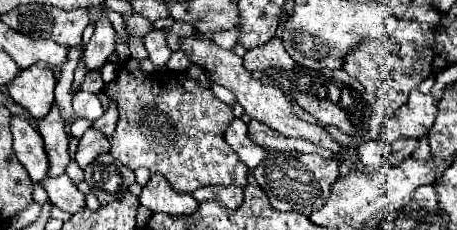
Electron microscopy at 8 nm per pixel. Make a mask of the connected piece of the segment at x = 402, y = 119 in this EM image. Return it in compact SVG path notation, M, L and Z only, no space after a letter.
M413 90L407 104L401 106L393 116L383 122L381 140L393 142L397 138L427 136L437 116L437 98L433 94L423 94Z

